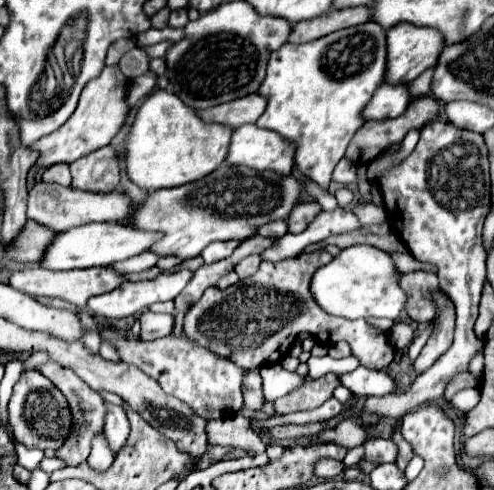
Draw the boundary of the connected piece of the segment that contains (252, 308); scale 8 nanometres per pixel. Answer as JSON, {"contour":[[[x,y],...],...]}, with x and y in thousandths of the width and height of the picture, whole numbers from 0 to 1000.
{"contour":[[[664,512],[611,516],[563,537],[530,533],[526,549],[502,565],[498,578],[466,582],[445,594],[441,586],[417,590],[409,610],[393,618],[372,651],[372,680],[385,696],[401,696],[405,708],[433,716],[478,741],[490,753],[526,753],[534,745],[567,737],[591,708],[599,684],[628,680],[656,704],[704,696],[713,724],[729,733],[729,745],[745,753],[781,753],[798,733],[798,708],[785,684],[749,667],[741,655],[684,651],[652,635],[628,602],[628,565],[644,545],[668,533]]]}

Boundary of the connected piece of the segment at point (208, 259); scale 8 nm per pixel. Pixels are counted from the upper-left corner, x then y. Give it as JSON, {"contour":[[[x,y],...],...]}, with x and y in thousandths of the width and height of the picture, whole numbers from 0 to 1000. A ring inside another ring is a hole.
{"contour":[[[433,492],[433,496],[425,496],[425,500],[413,504],[413,512],[405,516],[405,524],[413,529],[417,541],[437,537],[437,533],[462,524],[486,496],[490,492]]]}

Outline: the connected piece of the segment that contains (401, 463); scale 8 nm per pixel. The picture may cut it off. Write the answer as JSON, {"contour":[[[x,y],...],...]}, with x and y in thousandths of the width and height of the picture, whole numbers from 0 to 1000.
{"contour":[[[810,863],[798,871],[794,896],[798,896],[802,912],[806,912],[806,937],[802,937],[802,949],[806,949],[806,957],[814,957],[814,961],[818,961],[818,957],[822,957],[822,949],[826,949],[826,941],[838,933],[838,920],[834,920],[830,904],[822,904],[822,896],[814,896],[814,884],[810,884]]]}

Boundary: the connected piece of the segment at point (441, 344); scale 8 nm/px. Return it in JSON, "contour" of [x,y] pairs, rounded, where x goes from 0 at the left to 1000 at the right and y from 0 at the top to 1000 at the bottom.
{"contour":[[[879,594],[879,618],[887,618],[887,643],[879,647],[879,680],[838,737],[842,761],[858,761],[870,741],[879,741],[911,708],[919,684],[919,618],[899,594]]]}

